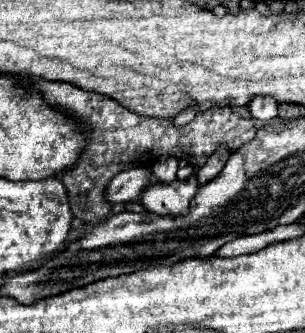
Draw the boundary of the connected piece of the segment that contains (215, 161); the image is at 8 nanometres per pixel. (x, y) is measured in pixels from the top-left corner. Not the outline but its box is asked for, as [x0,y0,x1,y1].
[198,148,232,186]

